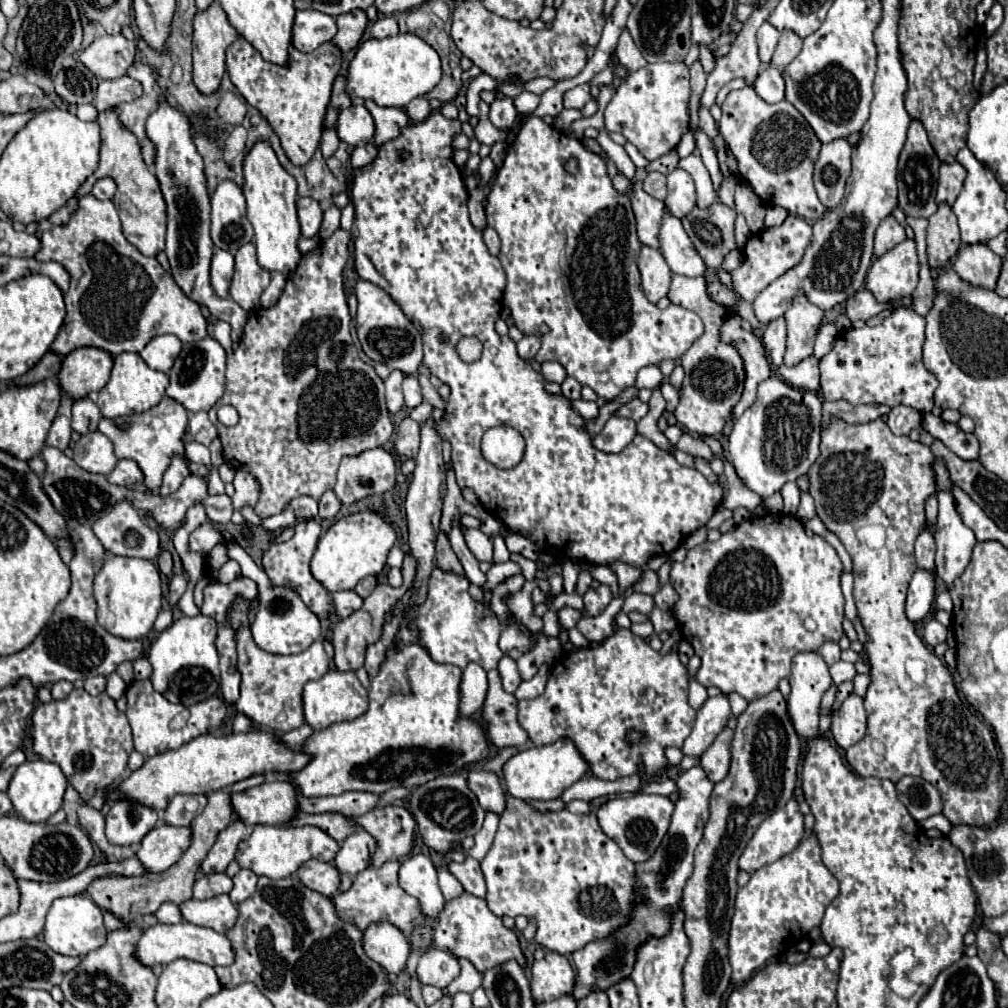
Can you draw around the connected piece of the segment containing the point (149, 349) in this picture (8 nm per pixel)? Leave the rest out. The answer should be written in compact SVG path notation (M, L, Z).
M159 335L155 339L151 339L145 349L139 353L143 357L143 361L157 371L169 373L171 365L175 363L175 357L181 351L181 341L175 335Z

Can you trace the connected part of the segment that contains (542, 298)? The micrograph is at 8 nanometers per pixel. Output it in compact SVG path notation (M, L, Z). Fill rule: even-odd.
M531 117L523 129L519 131L519 135L509 143L507 147L507 153L505 153L505 159L503 159L503 165L491 185L491 191L487 195L487 205L485 205L485 213L487 213L487 223L489 227L493 227L497 233L499 233L499 239L501 239L501 253L499 253L499 261L507 273L507 289L505 289L505 305L509 305L511 309L511 315L513 315L513 323L515 327L523 333L523 335L537 335L541 339L541 349L539 353L535 355L535 361L543 363L543 361L557 361L565 367L567 375L569 377L575 377L581 385L589 385L599 397L611 401L615 399L623 389L631 387L635 383L635 377L637 377L637 371L641 367L647 367L647 365L659 365L661 361L681 361L683 353L693 345L693 341L703 333L703 321L699 319L697 313L689 311L689 309L683 309L683 307L677 307L677 305L669 305L667 309L657 309L657 305L649 303L643 295L643 289L641 289L641 279L639 279L639 271L637 271L637 255L639 255L639 249L641 249L641 241L637 237L637 231L635 231L635 215L633 215L633 209L631 209L631 201L625 193L619 193L613 183L611 183L611 177L607 175L607 165L605 161L583 147L583 143L575 137L567 137L565 133L559 133L557 129L545 125L541 119L537 117ZM569 159L575 159L577 161L577 173L569 173L565 169L567 161ZM541 327L547 327L545 333L541 333Z

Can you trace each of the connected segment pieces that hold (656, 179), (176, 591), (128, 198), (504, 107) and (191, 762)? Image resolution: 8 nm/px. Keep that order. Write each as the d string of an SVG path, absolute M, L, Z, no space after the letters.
M649 173L643 181L643 189L655 197L655 199L665 199L665 193L667 193L667 183L665 183L665 175L663 173Z
M177 575L169 581L169 603L171 603L171 607L177 605L177 601L181 599L185 587L187 587L187 581L185 581L183 575Z
M113 107L105 109L97 117L99 129L101 129L101 149L99 149L99 167L97 171L83 183L83 187L77 191L77 197L83 197L91 191L95 181L103 177L111 177L117 183L117 195L115 195L115 207L121 217L123 235L129 243L133 243L143 255L155 257L159 251L165 249L165 201L159 189L159 183L153 173L149 173L149 167L143 161L143 153L139 147L137 137L121 123L117 111Z
M503 97L503 99L495 99L491 103L491 111L489 111L489 119L495 127L501 127L501 129L511 129L513 121L515 121L515 115L517 115L517 109L513 105L513 99L509 97Z
M251 731L251 733L233 733L233 735L201 735L191 739L187 745L179 749L171 749L167 753L159 753L155 757L145 759L143 767L133 771L127 779L119 781L107 793L109 801L131 799L149 809L165 809L169 801L179 793L211 793L219 791L235 781L247 779L257 773L287 773L301 769L309 757L301 751L287 749L285 745L275 741L275 733L267 731Z

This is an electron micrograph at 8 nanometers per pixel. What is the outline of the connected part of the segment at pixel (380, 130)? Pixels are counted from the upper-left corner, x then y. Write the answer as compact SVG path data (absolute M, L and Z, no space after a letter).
M367 99L365 107L375 119L375 145L381 147L383 143L395 139L399 135L399 129L409 123L409 117L403 109L397 107L379 107L375 101Z

